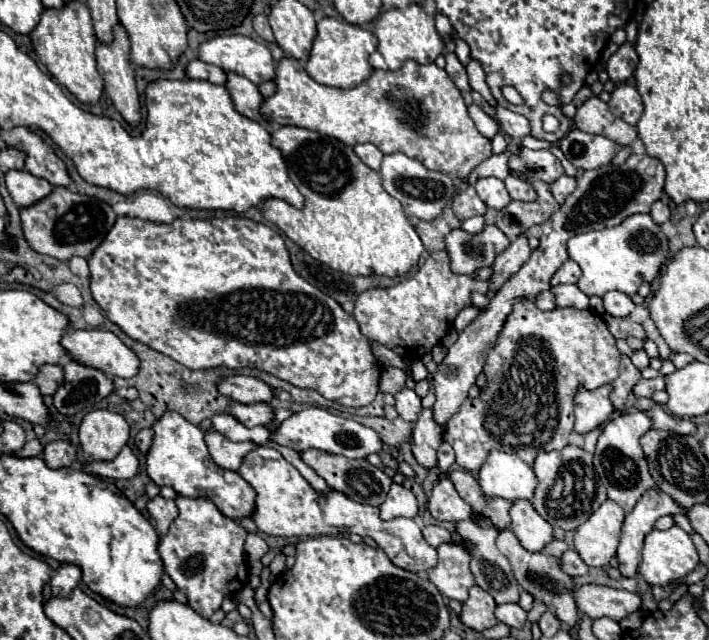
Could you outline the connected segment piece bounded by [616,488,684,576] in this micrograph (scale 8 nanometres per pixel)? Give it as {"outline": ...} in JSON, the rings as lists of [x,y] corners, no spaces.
{"outline":[[[658,488],[646,490],[642,498],[636,502],[634,510],[626,514],[626,520],[622,524],[622,538],[616,554],[622,576],[636,574],[644,536],[654,528],[654,522],[666,514],[684,514],[684,512],[668,494],[660,492]]]}

